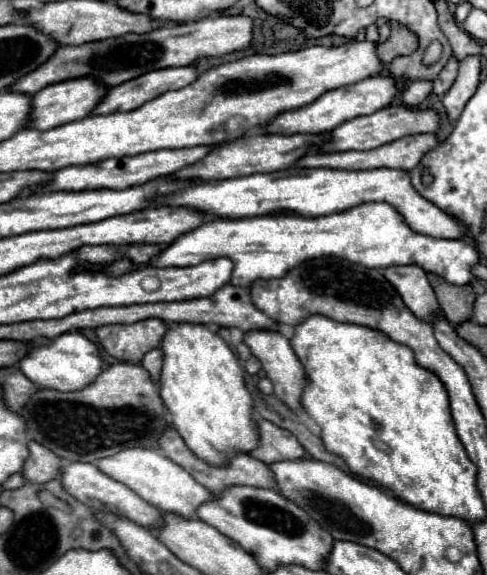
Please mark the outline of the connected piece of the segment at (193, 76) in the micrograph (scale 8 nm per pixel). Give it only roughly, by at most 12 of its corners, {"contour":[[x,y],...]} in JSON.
{"contour":[[195,66],[161,68],[109,88],[93,114],[131,112],[197,80]]}

